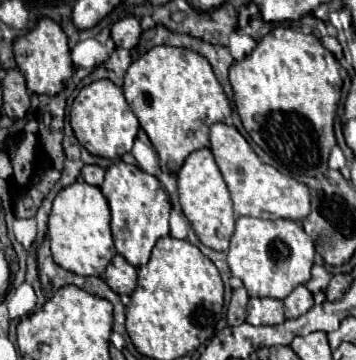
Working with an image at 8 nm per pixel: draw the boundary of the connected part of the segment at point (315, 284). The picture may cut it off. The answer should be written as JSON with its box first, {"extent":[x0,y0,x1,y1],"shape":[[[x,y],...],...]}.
{"extent":[305,263,331,293],"shape":[[[315,263],[315,265],[313,265],[313,269],[311,269],[311,279],[305,283],[305,287],[307,287],[311,293],[325,291],[325,289],[327,289],[327,285],[329,285],[329,279],[331,279],[329,271],[327,271],[323,265]]]}

